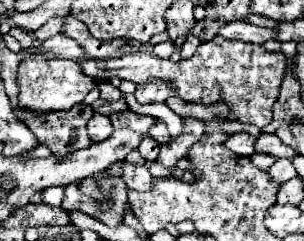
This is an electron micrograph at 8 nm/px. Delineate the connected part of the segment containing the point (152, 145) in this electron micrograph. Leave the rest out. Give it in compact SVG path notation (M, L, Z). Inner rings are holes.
M143 136L143 140L141 140L141 144L139 144L137 150L141 152L141 156L143 156L147 162L155 162L157 156L159 156L159 144L157 144L151 136Z

